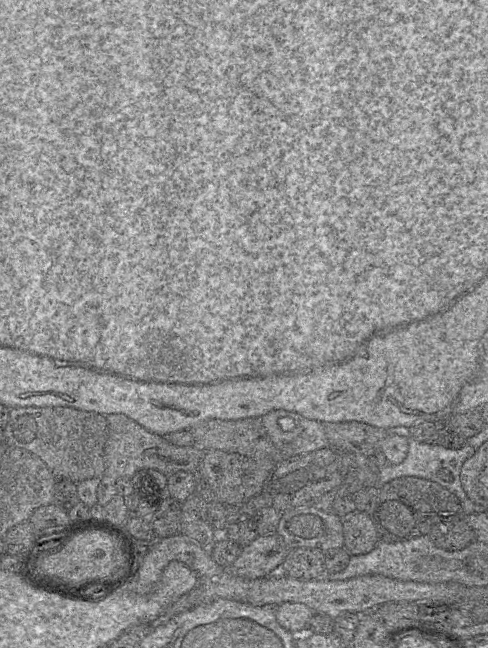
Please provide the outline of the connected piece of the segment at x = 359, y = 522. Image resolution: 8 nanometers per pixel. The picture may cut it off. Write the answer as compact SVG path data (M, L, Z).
M354 511L343 519L343 548L350 556L359 556L371 552L378 542L378 535L371 516Z

